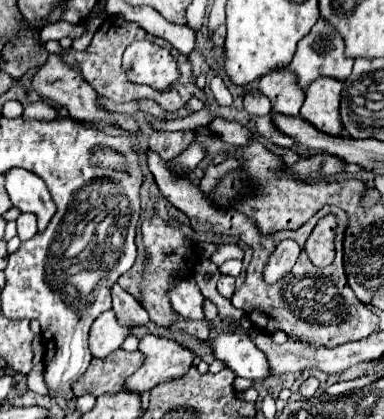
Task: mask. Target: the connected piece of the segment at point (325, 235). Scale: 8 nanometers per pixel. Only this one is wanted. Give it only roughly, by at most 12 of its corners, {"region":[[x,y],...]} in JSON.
{"region":[[336,218],[318,222],[306,242],[314,266],[334,260]]}

